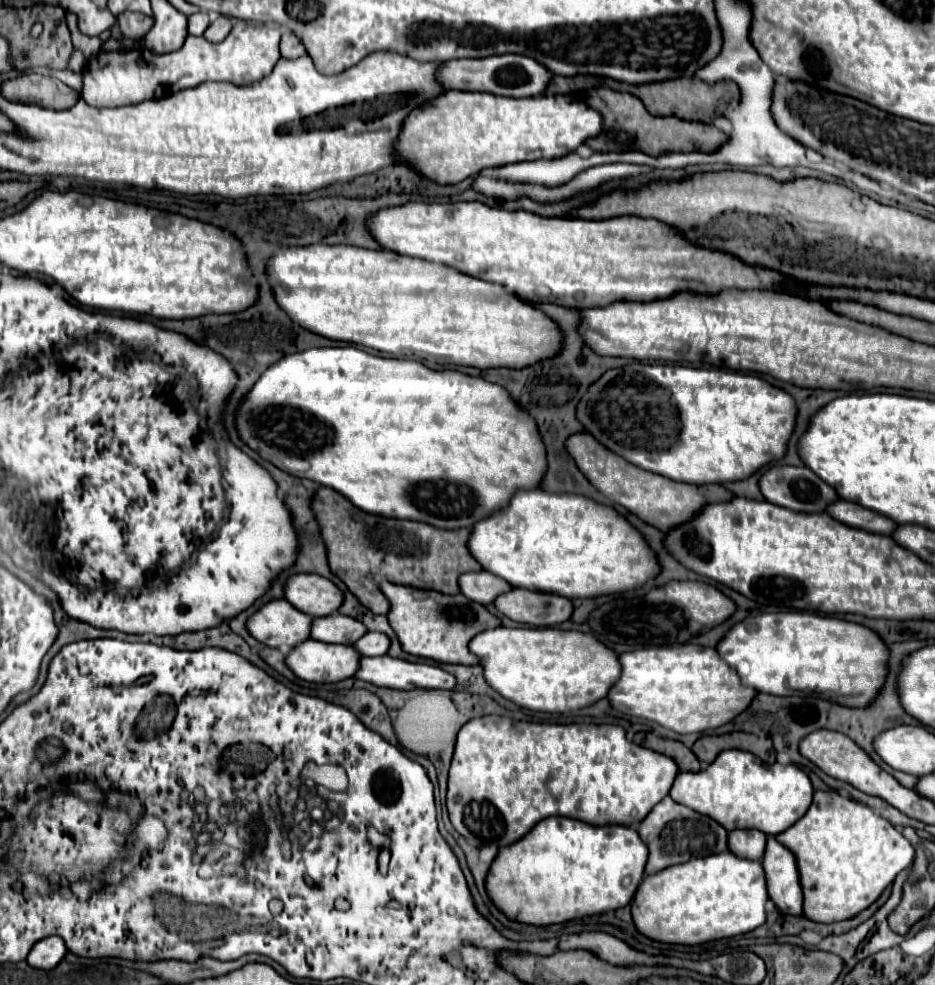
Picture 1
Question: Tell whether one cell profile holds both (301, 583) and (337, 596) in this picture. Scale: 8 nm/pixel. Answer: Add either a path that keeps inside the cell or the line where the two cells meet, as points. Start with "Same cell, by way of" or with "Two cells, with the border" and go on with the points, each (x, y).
Same cell, by way of (306, 585), (313, 600)

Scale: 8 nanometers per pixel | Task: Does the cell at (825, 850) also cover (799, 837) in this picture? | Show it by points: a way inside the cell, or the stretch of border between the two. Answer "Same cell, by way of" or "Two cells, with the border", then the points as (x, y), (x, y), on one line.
Same cell, by way of (815, 858)

